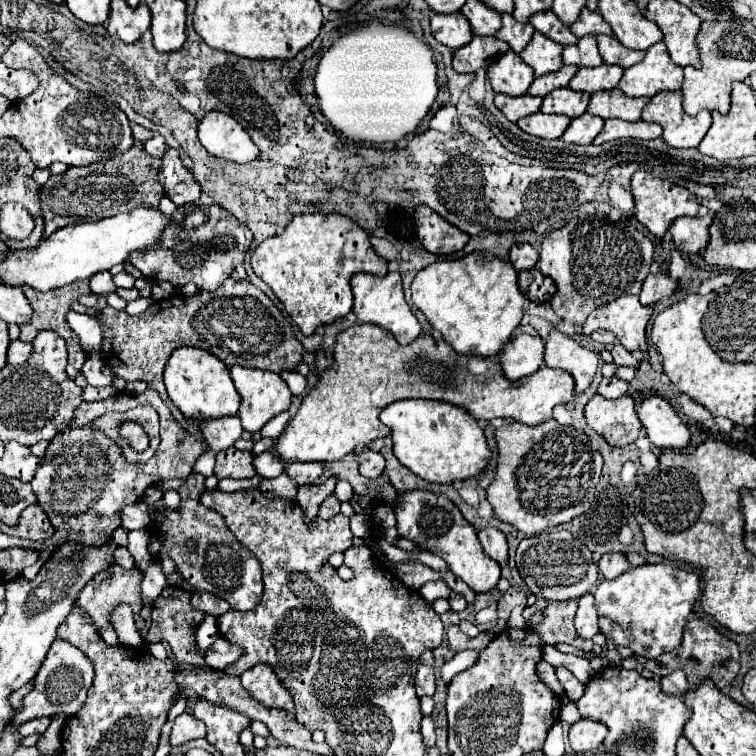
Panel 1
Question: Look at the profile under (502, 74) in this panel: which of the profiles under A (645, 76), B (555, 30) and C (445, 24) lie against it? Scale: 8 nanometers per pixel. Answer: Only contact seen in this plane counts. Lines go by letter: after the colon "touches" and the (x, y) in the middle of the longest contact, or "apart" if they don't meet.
A: apart
B: apart
C: apart

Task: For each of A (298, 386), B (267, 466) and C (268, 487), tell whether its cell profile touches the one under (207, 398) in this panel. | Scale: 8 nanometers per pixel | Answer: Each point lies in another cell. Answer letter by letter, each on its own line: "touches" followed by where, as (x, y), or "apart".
A: apart
B: apart
C: apart

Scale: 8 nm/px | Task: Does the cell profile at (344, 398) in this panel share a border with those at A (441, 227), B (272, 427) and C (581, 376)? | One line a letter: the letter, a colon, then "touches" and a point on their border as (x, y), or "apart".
A: apart
B: touches (282, 430)
C: touches (563, 370)

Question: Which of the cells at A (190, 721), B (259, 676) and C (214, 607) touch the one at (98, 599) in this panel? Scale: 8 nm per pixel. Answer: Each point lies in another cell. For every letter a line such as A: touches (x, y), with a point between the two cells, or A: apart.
A: apart
B: apart
C: apart

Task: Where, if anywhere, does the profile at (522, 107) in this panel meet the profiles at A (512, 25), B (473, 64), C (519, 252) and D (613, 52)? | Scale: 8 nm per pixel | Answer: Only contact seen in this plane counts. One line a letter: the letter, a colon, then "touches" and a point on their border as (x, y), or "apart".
A: apart
B: apart
C: apart
D: apart

